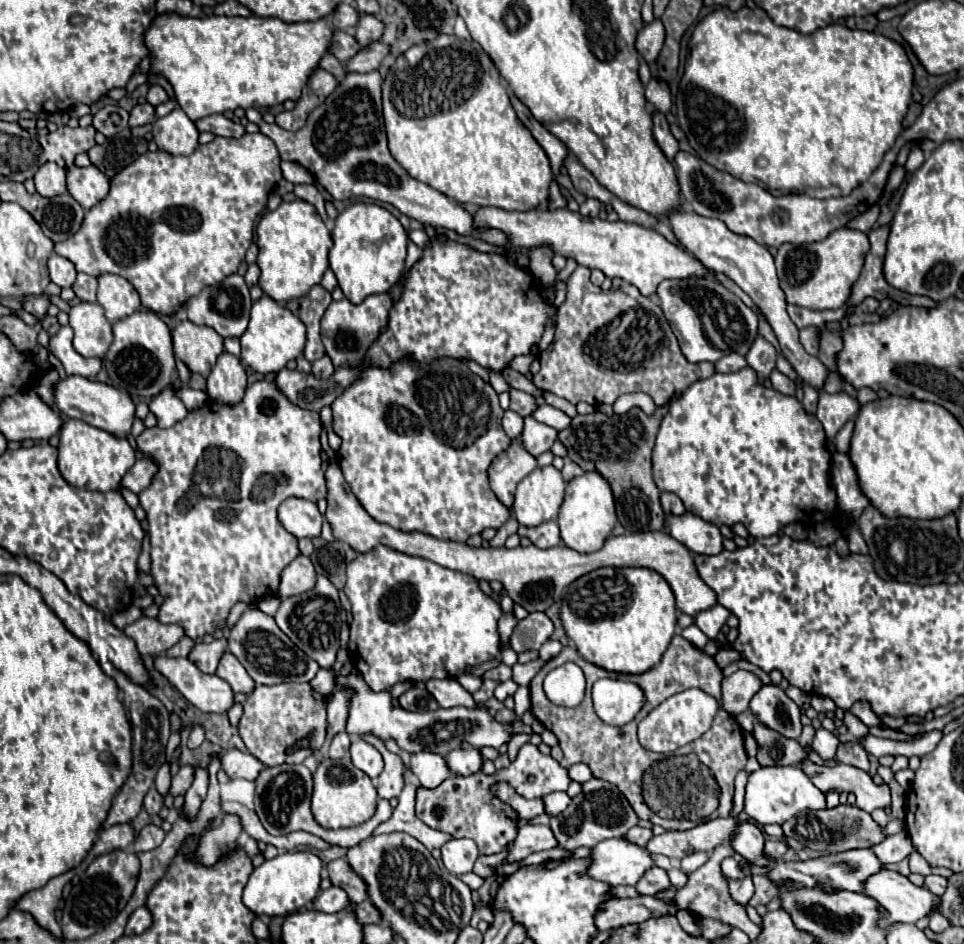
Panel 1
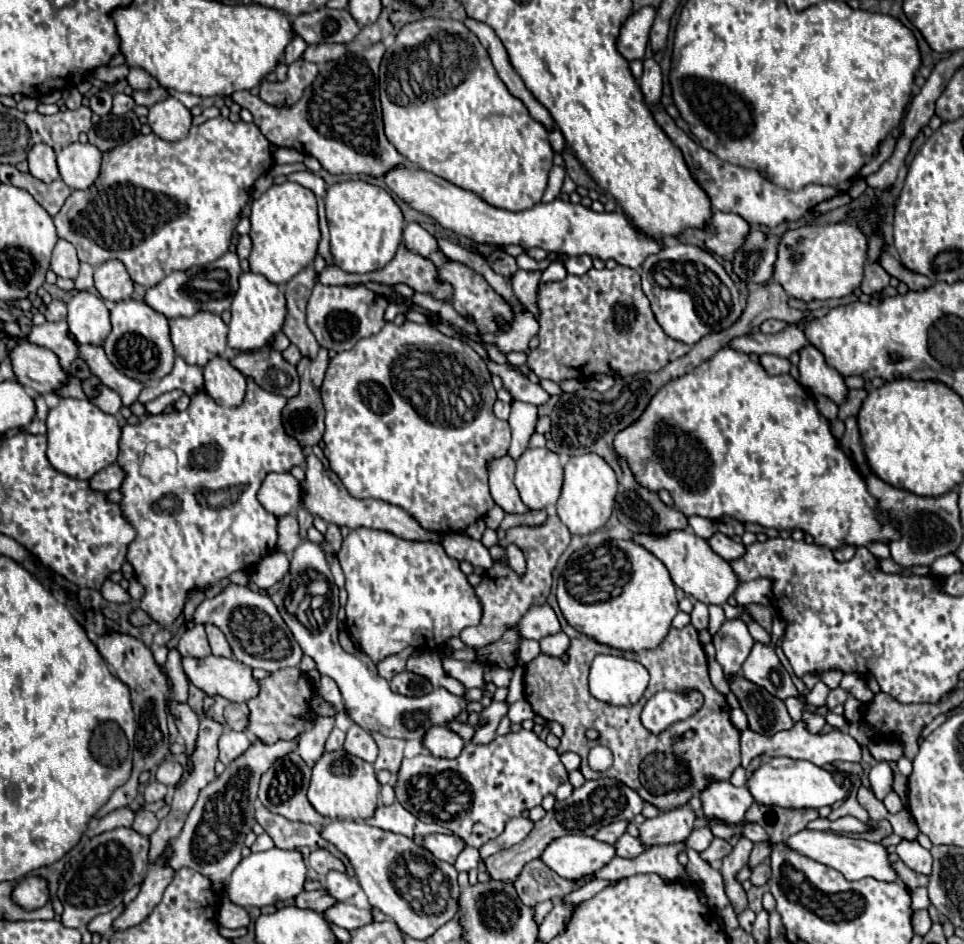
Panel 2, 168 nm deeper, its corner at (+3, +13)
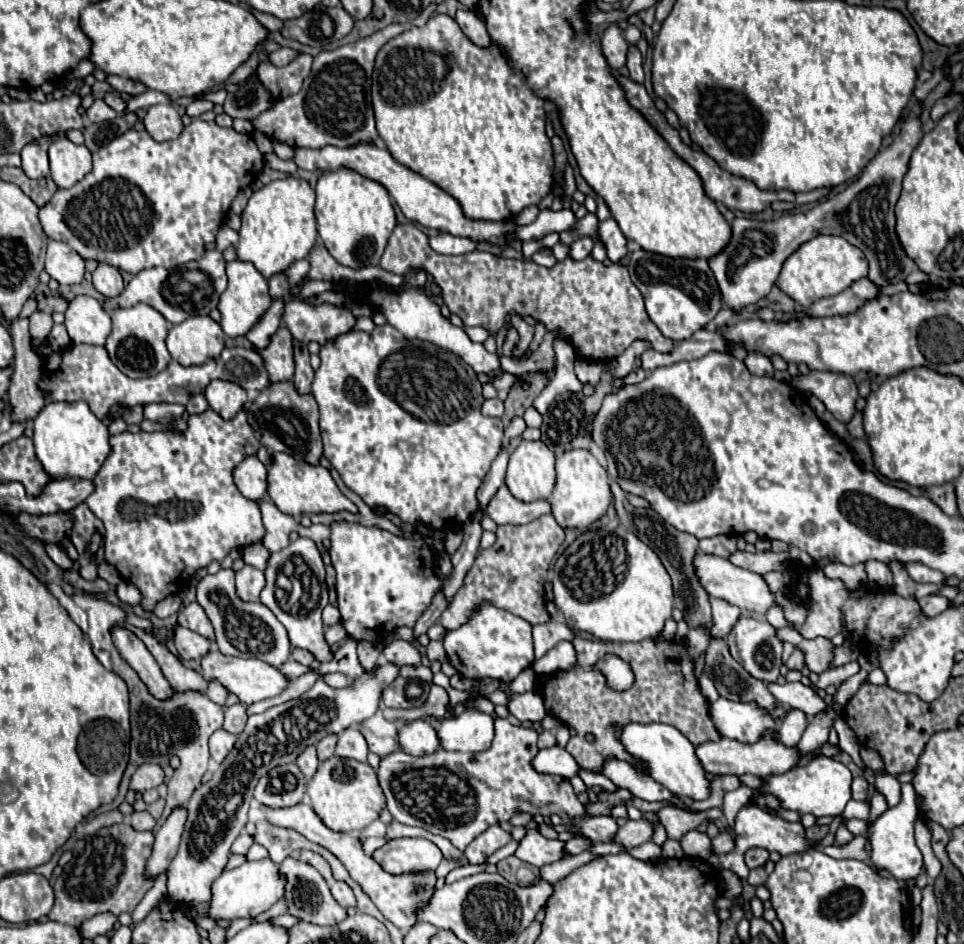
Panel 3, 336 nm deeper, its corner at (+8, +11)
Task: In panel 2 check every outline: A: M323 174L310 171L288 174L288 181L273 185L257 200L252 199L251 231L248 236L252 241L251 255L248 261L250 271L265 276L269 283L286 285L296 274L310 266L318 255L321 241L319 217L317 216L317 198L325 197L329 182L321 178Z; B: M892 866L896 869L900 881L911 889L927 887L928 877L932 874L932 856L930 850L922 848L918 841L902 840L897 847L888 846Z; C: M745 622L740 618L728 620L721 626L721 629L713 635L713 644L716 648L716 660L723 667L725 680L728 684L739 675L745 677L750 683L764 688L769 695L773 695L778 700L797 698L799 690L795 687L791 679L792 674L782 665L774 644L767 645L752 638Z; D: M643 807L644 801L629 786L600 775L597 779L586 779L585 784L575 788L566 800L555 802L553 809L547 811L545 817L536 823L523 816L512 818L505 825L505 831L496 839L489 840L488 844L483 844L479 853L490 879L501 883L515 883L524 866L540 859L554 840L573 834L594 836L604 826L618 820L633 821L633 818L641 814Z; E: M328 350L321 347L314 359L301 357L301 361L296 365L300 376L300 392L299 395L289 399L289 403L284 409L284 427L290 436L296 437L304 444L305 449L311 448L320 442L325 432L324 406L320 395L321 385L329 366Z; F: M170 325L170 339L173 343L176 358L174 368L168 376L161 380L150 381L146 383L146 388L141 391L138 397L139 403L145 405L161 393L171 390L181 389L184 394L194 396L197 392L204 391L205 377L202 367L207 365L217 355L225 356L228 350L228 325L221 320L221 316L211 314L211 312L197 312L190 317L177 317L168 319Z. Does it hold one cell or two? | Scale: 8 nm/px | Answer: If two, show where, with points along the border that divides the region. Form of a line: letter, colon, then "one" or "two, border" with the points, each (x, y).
A: two, border (288, 181), (300, 183), (316, 198)
B: two, border (896, 847), (896, 856), (912, 869), (927, 877)
C: two, border (754, 642), (741, 666), (740, 674)
D: two, border (535, 823), (523, 839), (511, 847), (496, 851), (483, 860)
E: one
F: two, border (176, 355), (180, 355), (188, 363), (201, 367)

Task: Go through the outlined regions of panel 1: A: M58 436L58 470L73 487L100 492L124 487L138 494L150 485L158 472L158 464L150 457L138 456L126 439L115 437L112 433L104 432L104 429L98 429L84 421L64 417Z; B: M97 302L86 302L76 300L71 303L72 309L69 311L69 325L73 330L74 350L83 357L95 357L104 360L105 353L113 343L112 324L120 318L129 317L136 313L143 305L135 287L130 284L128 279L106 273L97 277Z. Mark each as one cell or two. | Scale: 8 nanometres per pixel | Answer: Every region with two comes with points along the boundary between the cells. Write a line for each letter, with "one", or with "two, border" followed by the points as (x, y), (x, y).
A: two, border (138, 456), (119, 480), (120, 487)
B: two, border (97, 301), (104, 313), (111, 324)

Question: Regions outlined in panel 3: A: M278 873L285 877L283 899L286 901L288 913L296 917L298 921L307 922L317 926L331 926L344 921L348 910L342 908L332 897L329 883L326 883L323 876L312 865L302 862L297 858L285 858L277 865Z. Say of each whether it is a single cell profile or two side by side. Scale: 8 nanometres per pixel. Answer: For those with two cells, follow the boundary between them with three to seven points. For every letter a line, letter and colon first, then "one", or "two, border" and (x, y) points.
A: one

